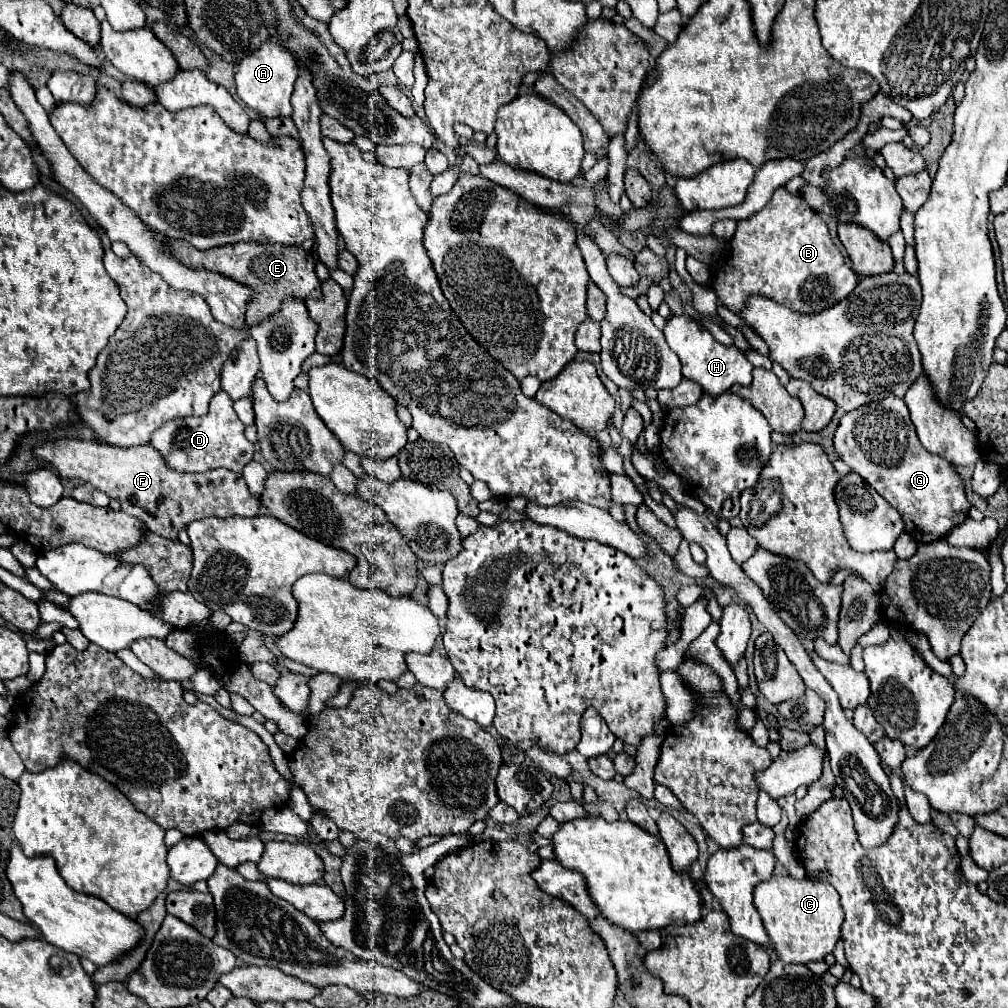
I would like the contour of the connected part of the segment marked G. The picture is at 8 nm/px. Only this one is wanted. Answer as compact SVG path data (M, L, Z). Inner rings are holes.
M888 395L886 399L844 413L834 435L834 447L840 459L850 465L854 473L864 477L900 511L908 535L918 543L942 539L968 517L970 501L966 499L964 479L956 473L954 465L922 447L902 399Z

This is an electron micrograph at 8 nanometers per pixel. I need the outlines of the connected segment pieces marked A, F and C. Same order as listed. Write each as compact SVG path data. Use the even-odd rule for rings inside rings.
M266 41L258 51L250 53L246 59L240 61L236 71L238 97L250 109L258 111L262 117L290 117L292 115L290 97L296 79L298 79L298 65L296 59L290 55L290 51L274 45L272 41Z
M60 439L60 441L48 441L40 443L34 447L34 455L46 463L50 463L62 477L76 477L80 481L92 483L98 491L108 493L110 499L120 501L120 507L124 513L130 513L138 519L142 519L148 529L156 535L168 537L172 541L178 541L178 531L188 527L188 523L204 517L256 517L256 495L250 495L250 489L240 473L234 473L230 469L212 469L204 473L180 473L170 467L166 467L166 461L150 443L142 447L114 447L106 443L96 443L96 441L78 441L78 439Z
M790 875L772 877L754 889L754 905L762 917L766 933L784 963L822 961L840 939L844 911L832 885L810 879L792 879Z

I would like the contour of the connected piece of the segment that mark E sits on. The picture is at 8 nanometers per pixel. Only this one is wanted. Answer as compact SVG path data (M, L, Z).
M170 239L170 253L174 257L182 259L180 263L184 263L186 267L218 271L222 275L230 275L232 279L252 287L254 299L250 301L248 311L246 311L248 327L260 323L266 315L272 315L274 311L278 311L286 297L322 299L320 279L316 277L316 271L314 271L316 257L310 251L304 251L300 245L298 247L282 247L282 245L268 245L268 243L258 245L254 241L246 241L246 243L234 243L234 245L226 245L226 247L214 247L214 249L200 251L200 249L194 249L186 241Z

